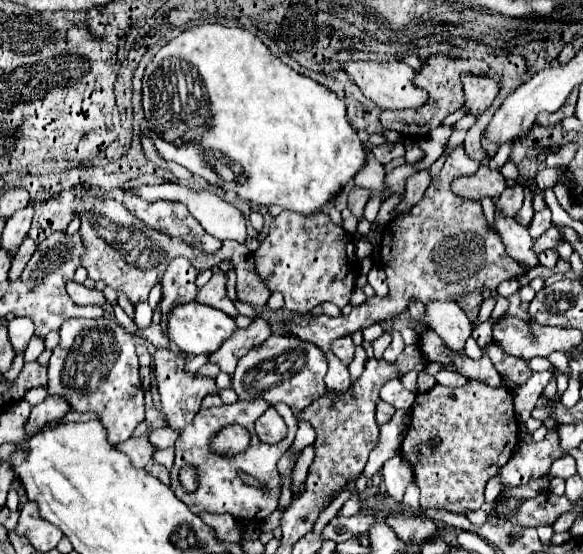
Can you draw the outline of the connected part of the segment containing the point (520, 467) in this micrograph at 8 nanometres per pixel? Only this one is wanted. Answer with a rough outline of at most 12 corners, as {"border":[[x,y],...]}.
{"border":[[557,432],[519,442],[501,468],[503,486],[543,478],[559,452]]}

